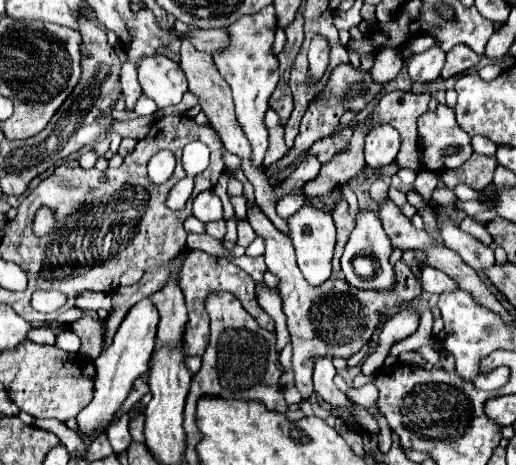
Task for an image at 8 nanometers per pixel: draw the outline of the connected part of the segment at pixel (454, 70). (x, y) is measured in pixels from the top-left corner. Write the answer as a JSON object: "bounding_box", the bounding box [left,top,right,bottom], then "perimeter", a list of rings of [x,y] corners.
{"bounding_box":[441,46,481,78],"perimeter":[[[455,46],[447,52],[447,62],[441,70],[441,78],[451,78],[457,76],[469,68],[475,68],[479,64],[481,56],[477,56],[469,46]]]}

